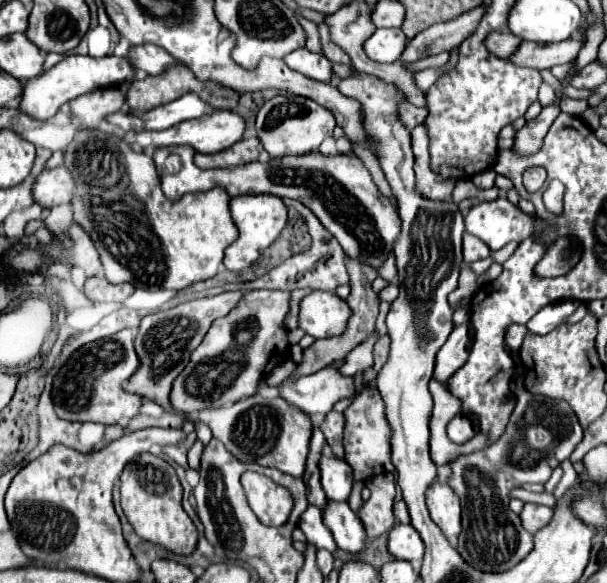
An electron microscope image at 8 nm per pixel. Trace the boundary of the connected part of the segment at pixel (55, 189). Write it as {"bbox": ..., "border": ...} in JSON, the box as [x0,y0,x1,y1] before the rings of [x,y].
{"bbox":[32,167,74,209],"border":[[[66,167],[44,169],[36,177],[36,185],[32,187],[34,203],[46,209],[70,203],[72,193],[74,193],[74,179]]]}

